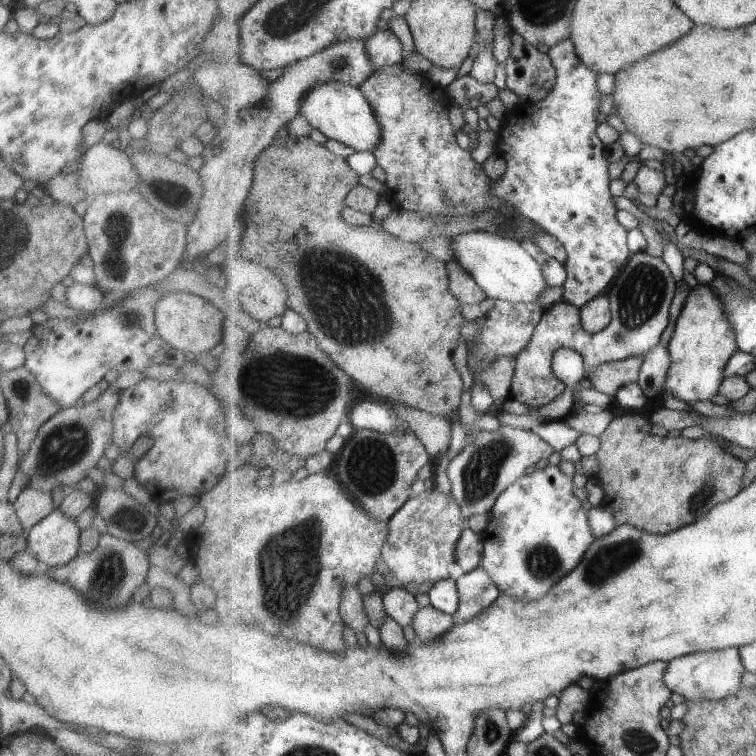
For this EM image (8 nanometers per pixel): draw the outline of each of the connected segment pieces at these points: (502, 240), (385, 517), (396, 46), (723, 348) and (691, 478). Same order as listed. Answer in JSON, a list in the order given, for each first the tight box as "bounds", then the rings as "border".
[{"bounds":[454,230,549,303],"border":[[[470,230],[455,234],[454,251],[456,260],[490,298],[514,303],[534,303],[539,294],[549,287],[539,264],[532,254],[517,239],[491,231]]]},{"bounds":[337,428,432,521],"border":[[[354,428],[354,432],[346,439],[347,446],[343,452],[343,458],[337,462],[339,466],[339,478],[347,486],[349,494],[363,506],[363,510],[378,521],[388,521],[391,517],[402,508],[403,505],[413,495],[413,484],[419,476],[419,471],[431,460],[432,456],[428,453],[426,446],[423,444],[413,429],[406,433],[382,433],[371,429]]]},{"bounds":[366,29,403,68],"border":[[[390,29],[378,30],[372,38],[366,40],[366,51],[375,68],[403,63],[402,44],[397,35]]]},{"bounds":[664,284,740,407],"border":[[[706,284],[689,289],[689,295],[669,340],[672,363],[664,391],[668,391],[691,407],[695,402],[709,402],[725,382],[731,358],[740,350],[731,326],[727,302]]]},{"bounds":[595,412,746,535],"border":[[[628,412],[615,417],[610,427],[600,436],[600,451],[595,455],[598,462],[596,479],[604,495],[600,505],[615,515],[618,526],[628,522],[654,535],[664,535],[696,522],[711,513],[715,506],[731,500],[744,490],[746,463],[731,454],[719,440],[658,436],[651,433],[651,425],[647,417]]]}]

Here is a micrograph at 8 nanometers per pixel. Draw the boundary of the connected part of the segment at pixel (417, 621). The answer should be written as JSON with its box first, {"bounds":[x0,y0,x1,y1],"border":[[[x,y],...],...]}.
{"bounds":[413,604,456,643],"border":[[[429,604],[415,615],[413,629],[421,642],[435,643],[456,623],[454,615],[447,614]]]}

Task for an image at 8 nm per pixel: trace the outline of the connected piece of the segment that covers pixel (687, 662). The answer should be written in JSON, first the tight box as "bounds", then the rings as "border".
{"bounds":[664,647,745,701],"border":[[[733,647],[713,652],[697,652],[675,658],[669,663],[664,679],[672,692],[682,695],[686,701],[724,700],[735,695],[741,687],[745,666],[740,649]]]}

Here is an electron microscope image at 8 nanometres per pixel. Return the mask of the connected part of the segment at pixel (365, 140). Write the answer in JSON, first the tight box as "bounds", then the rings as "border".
{"bounds":[301,81,382,151],"border":[[[339,81],[320,82],[302,100],[301,112],[314,129],[319,129],[329,139],[348,144],[356,151],[372,150],[382,141],[382,126],[360,87]]]}

